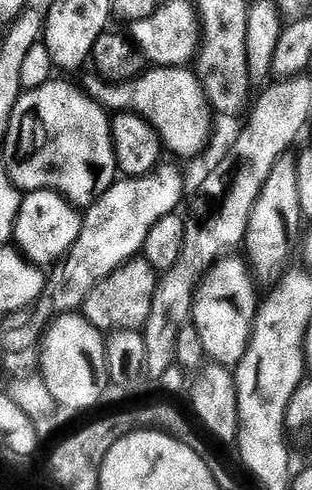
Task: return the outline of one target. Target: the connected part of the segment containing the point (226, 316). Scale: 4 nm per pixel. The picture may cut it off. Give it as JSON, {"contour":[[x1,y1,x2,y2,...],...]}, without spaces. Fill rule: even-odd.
{"contour":[[224,256,210,267,198,285,191,314,192,324,198,328,197,339,205,353,213,363,227,368,236,367,245,356,260,305,249,265,243,259,232,257]]}

